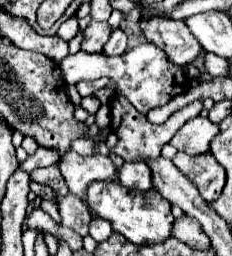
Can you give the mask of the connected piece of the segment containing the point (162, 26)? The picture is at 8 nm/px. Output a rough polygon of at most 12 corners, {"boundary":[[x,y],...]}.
{"boundary":[[152,17],[140,29],[174,65],[204,51],[184,21]]}

